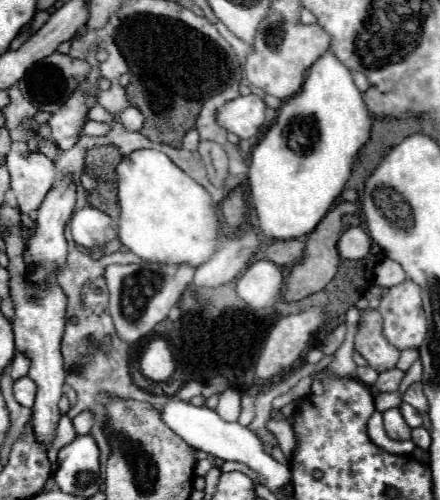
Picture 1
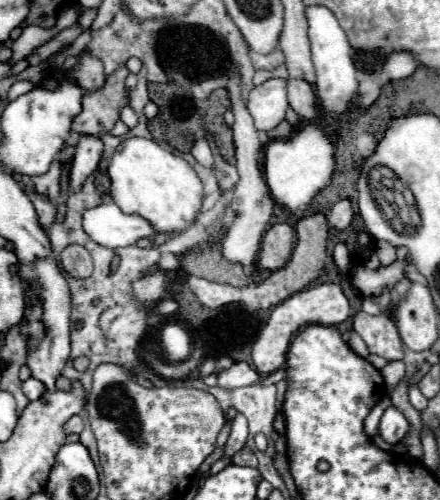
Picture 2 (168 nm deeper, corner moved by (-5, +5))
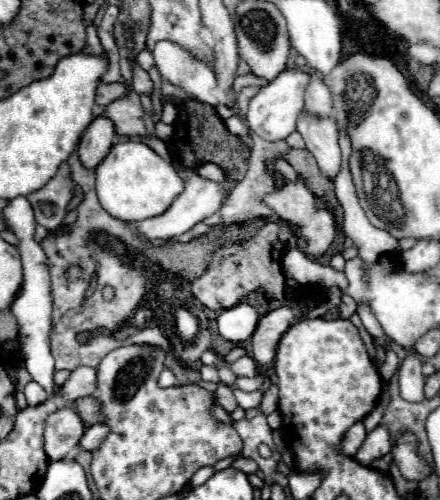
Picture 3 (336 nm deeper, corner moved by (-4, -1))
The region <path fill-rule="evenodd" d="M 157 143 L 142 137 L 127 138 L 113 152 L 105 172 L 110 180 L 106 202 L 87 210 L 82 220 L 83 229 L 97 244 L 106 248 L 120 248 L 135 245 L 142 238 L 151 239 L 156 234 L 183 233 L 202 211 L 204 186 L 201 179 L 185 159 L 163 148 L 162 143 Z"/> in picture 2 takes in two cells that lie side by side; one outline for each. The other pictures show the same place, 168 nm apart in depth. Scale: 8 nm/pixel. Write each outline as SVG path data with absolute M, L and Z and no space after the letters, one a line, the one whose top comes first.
M127 138L117 146L105 173L109 176L107 196L124 214L139 214L151 222L156 234L183 233L202 211L204 186L195 170L163 144L147 138Z
M107 197L106 202L96 208L90 208L83 215L83 229L89 234L89 237L97 244L106 248L120 248L129 245L135 245L142 238L155 237L156 231L151 222L139 216L139 214L124 214L121 208Z

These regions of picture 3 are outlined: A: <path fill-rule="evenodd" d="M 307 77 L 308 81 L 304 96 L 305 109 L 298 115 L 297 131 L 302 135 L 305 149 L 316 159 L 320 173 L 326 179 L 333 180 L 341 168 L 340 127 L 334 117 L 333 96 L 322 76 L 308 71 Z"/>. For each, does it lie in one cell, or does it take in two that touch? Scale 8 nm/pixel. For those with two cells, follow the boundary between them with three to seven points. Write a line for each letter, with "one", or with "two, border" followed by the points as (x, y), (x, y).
A: two, border (304, 109), (315, 115), (333, 116)

